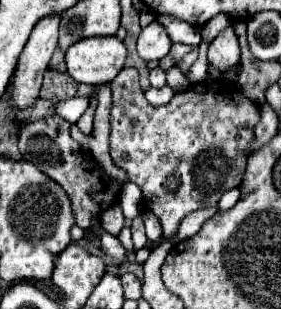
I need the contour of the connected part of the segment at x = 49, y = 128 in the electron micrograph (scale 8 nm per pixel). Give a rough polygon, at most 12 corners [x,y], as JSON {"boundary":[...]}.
{"boundary":[[54,113],[22,123],[26,161],[68,191],[78,227],[92,229],[122,185]]}

